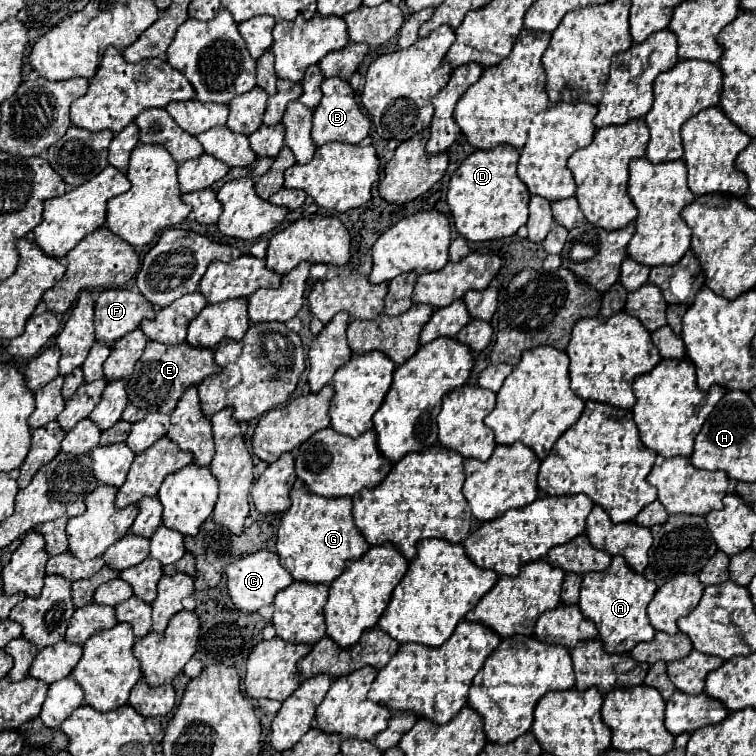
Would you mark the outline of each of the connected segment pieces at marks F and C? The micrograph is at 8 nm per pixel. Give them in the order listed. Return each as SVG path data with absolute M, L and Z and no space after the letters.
M104 289L96 299L96 339L112 345L128 331L134 331L142 319L154 319L154 315L154 305L138 291Z
M260 549L252 555L232 563L226 569L226 575L228 575L228 593L230 593L236 609L242 609L248 613L258 611L262 605L270 605L274 595L294 581L292 575L282 567L280 557L268 549Z

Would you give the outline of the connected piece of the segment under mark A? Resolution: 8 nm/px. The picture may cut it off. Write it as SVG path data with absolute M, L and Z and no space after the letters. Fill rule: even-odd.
M620 555L612 557L612 563L604 571L592 571L584 575L580 589L580 611L592 619L598 627L598 637L602 639L606 651L610 653L628 653L640 641L654 639L654 627L648 621L646 607L656 591L656 583L648 581L642 573L636 573L628 567L626 559Z

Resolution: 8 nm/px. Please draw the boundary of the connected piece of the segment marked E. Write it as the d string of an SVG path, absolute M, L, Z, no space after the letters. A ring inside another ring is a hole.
M148 341L142 357L134 367L134 373L128 379L128 399L136 407L146 409L150 413L172 413L186 387L198 385L204 377L210 377L214 373L218 373L218 363L214 361L214 349L210 347L194 347L190 343L164 345L158 341Z

